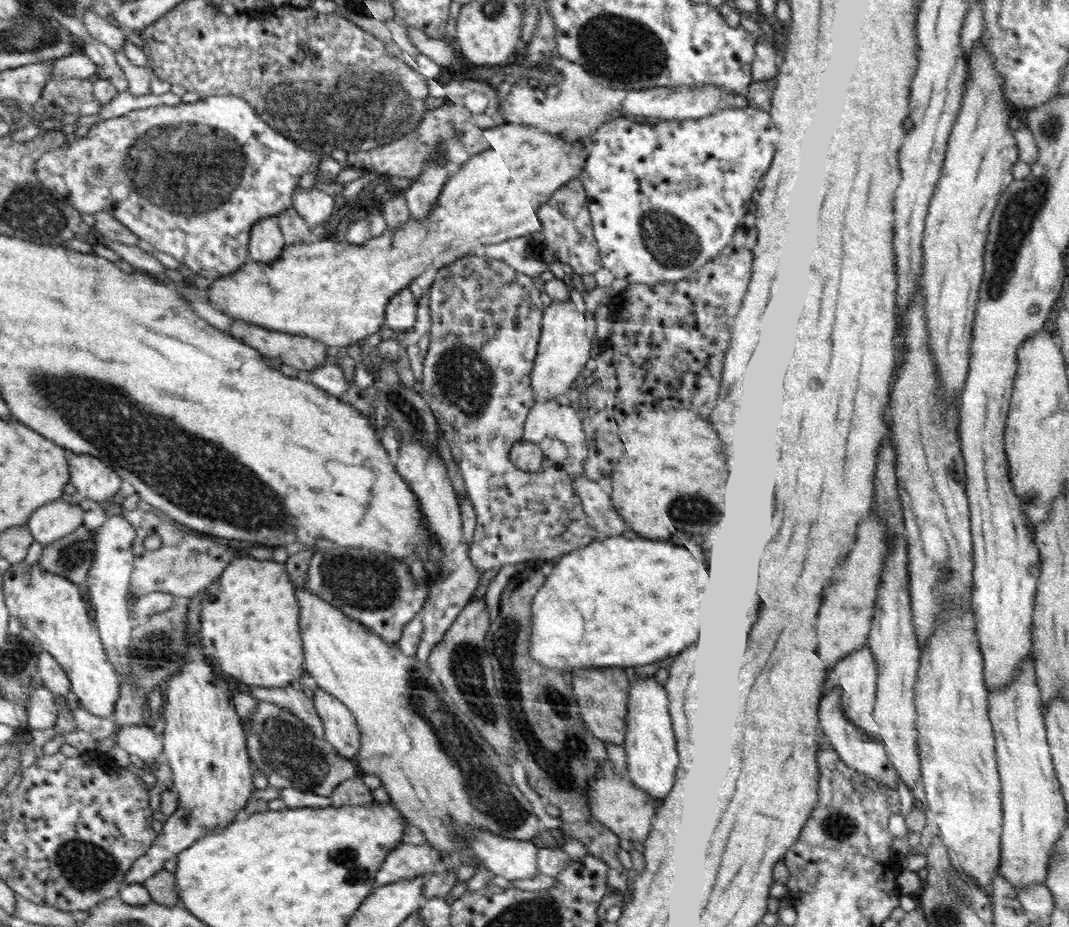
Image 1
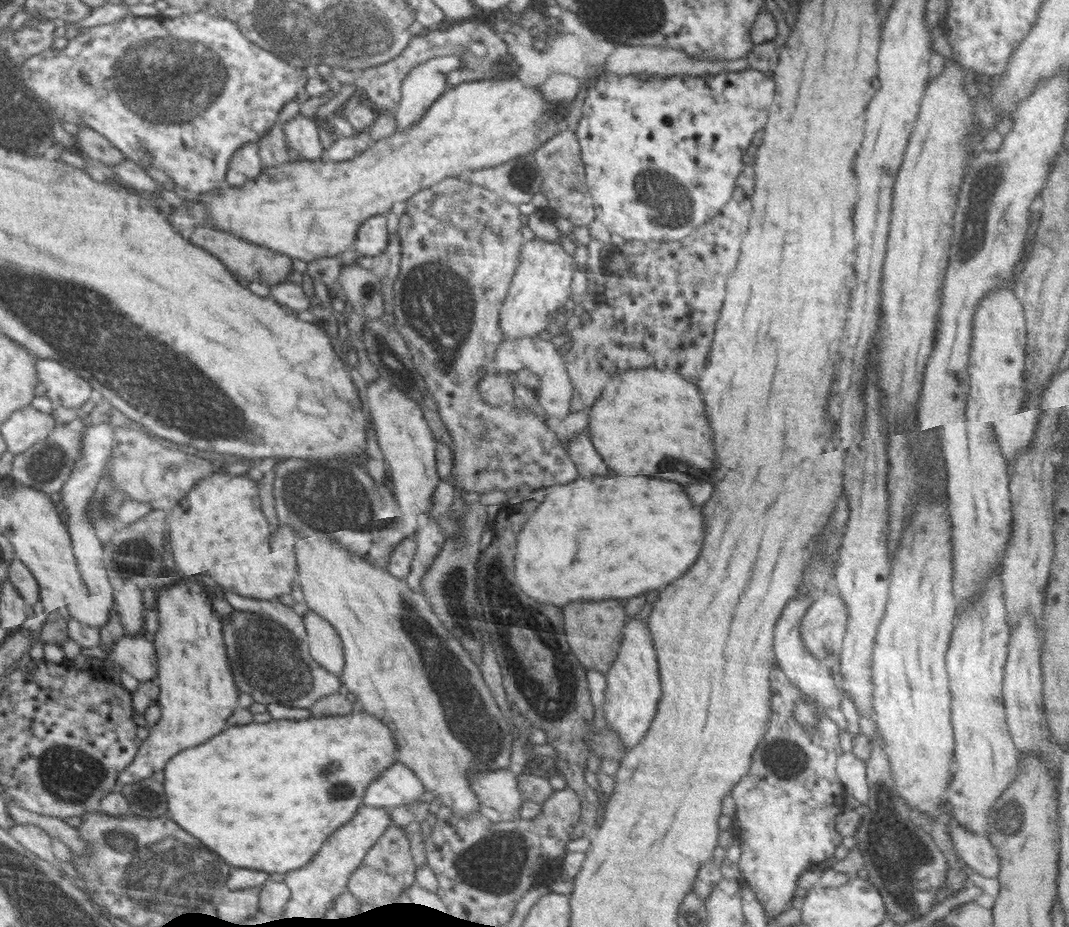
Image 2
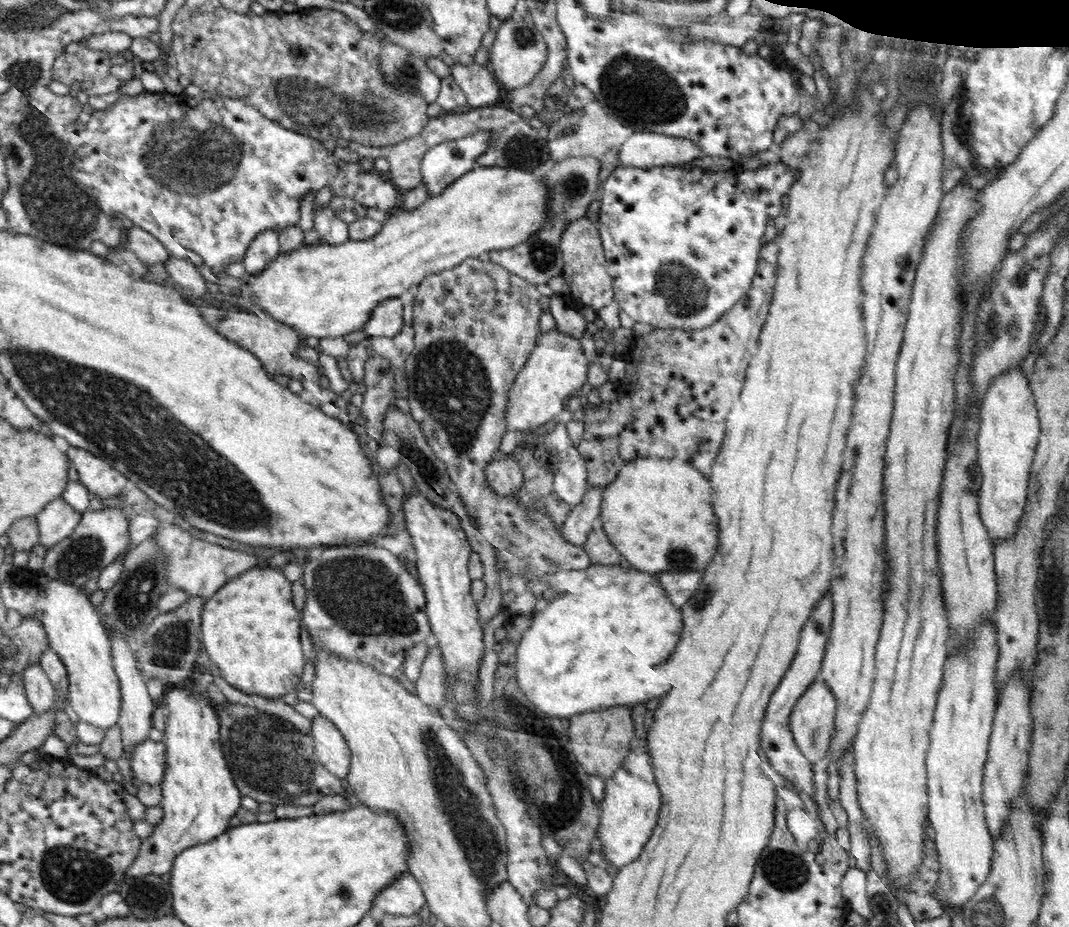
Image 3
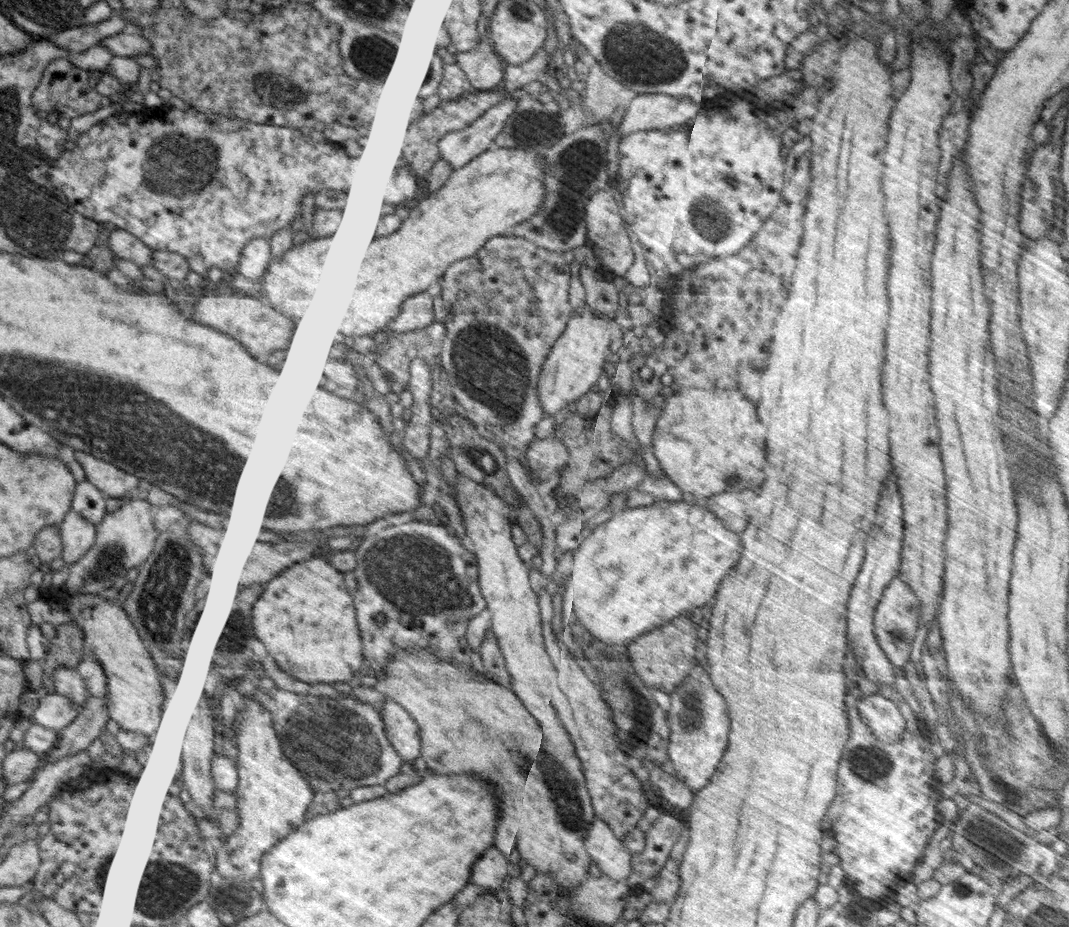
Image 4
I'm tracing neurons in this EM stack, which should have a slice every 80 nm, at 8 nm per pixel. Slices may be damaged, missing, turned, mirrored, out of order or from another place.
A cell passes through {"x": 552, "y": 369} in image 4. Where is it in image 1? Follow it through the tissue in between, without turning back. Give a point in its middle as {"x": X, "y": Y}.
{"x": 564, "y": 350}

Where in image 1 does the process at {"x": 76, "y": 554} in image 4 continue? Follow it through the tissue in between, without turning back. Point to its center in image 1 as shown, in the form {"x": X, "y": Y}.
{"x": 58, "y": 520}

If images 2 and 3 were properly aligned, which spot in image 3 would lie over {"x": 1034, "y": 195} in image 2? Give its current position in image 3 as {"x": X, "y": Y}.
{"x": 1052, "y": 291}

